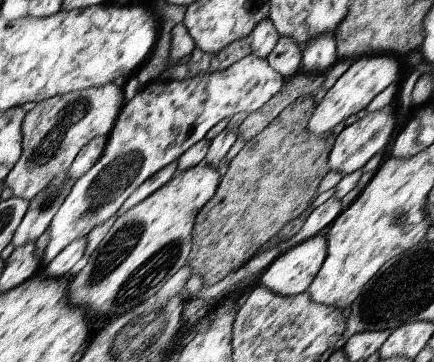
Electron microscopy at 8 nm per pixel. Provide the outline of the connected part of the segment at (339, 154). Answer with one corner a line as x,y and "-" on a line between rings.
386,105
374,112
369,112
364,117
357,119
351,125
345,127
336,137
332,150
328,157
328,164
333,171
339,171
343,176
361,169
377,151
384,149
389,143
395,126
399,122
397,108
393,105

